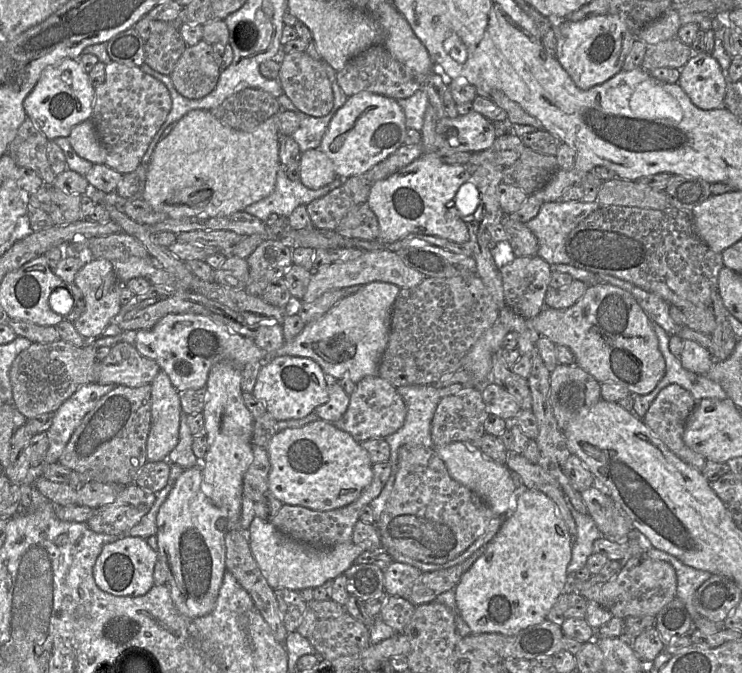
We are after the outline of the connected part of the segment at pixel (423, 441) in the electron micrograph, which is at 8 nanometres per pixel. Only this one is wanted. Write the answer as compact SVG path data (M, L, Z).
M433 384L429 385L407 385L396 388L397 392L403 398L407 406L407 414L404 424L396 432L386 436L384 439L390 446L389 463L391 465L390 477L380 494L370 502L370 507L373 510L374 524L377 524L382 511L385 508L387 499L392 491L394 481L398 470L398 450L404 444L417 444L426 448L432 448L433 442L431 438L431 422L435 413L436 407L441 399L437 389Z

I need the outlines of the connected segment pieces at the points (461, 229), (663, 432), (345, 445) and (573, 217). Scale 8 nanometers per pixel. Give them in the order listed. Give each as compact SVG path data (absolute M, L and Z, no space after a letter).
M428 105L424 117L424 124L421 132L421 144L423 154L399 169L391 176L376 182L369 193L367 204L375 213L379 223L379 236L376 240L388 245L395 241L405 238L410 234L424 234L439 236L457 243L464 243L469 240L467 223L461 218L455 208L455 196L460 187L467 183L471 177L472 167L469 165L450 165L442 161L436 153L435 132L438 116L434 107Z
M670 384L658 393L642 419L645 425L651 429L651 431L669 448L669 450L671 450L683 462L701 472L706 464L706 458L691 450L683 441L686 422L696 405L697 401L689 391L678 384Z
M325 420L276 432L266 450L271 465L268 491L283 504L316 511L340 508L356 500L373 478L367 451L348 432Z
M546 202L537 216L526 227L536 236L539 244L537 256L549 265L571 265L566 241L577 225L601 208L599 202Z

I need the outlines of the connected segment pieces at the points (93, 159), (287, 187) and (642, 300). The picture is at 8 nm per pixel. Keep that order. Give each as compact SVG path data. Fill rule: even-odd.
M91 119L76 125L68 139L80 157L93 164L105 164L106 149L99 140Z
M281 164L272 193L266 198L249 205L244 211L263 222L266 222L267 218L274 213L289 218L296 207L307 206L313 200L321 198L331 190L342 186L346 179L348 178L337 177L327 186L314 190L304 186L301 181L290 180Z
M596 274L596 279L608 283L630 293L641 308L646 312L652 324L660 325L670 336L677 335L682 329L676 324L669 314L670 304L655 293L639 288L627 281L604 274Z

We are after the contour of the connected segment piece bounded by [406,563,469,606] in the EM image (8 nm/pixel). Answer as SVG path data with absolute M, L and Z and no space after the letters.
M460 563L447 569L421 573L406 599L414 606L433 602L438 595L454 589L468 570Z

